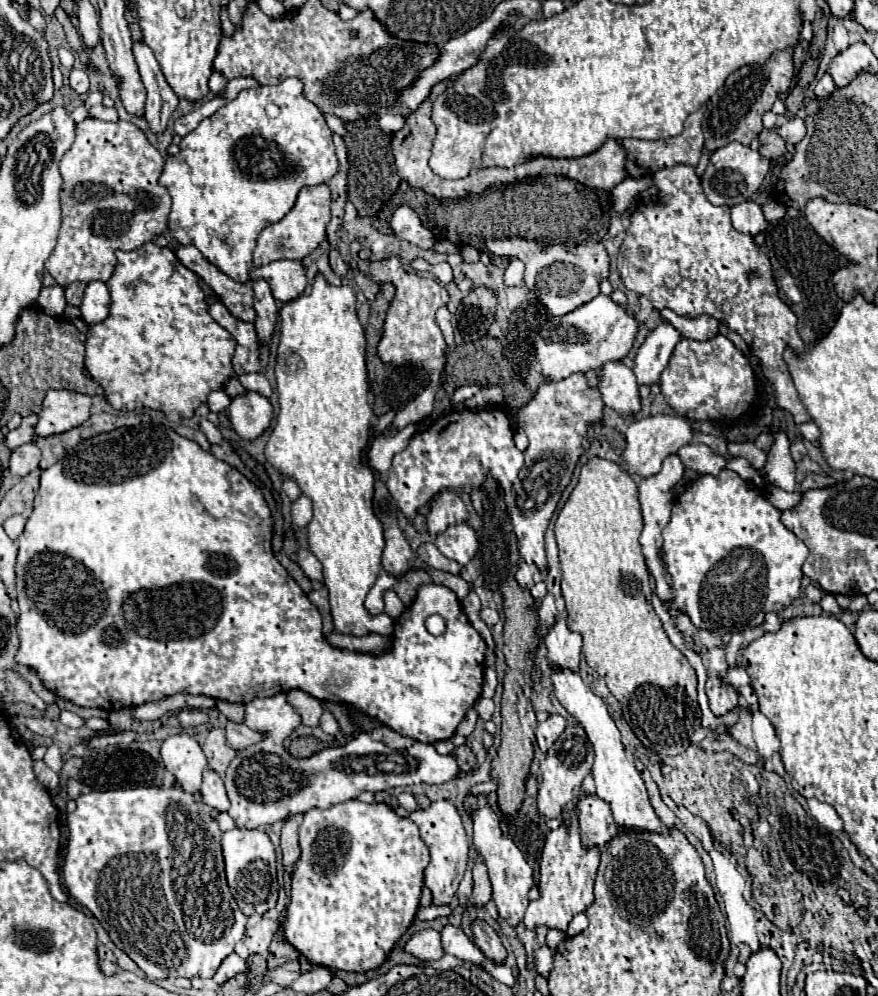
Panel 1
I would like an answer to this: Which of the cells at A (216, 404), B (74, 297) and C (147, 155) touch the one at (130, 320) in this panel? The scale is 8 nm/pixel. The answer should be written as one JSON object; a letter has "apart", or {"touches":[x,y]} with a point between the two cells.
{"A":{"touches":[211,392]},"B":"apart","C":{"touches":[126,250]}}

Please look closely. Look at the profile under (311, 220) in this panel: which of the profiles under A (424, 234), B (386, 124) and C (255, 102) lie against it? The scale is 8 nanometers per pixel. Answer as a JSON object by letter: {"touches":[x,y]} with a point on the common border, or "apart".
{"A":"apart","B":"apart","C":{"touches":[281,218]}}

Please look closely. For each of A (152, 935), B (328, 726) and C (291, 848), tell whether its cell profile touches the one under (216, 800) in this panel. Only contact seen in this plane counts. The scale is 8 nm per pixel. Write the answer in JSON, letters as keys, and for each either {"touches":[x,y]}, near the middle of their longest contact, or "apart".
{"A":{"touches":[208,804]},"B":"apart","C":"apart"}

